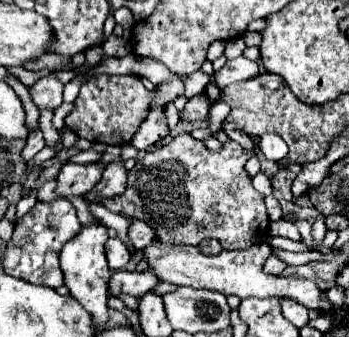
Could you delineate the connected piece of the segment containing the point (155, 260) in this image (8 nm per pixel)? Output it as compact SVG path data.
M153 241L151 245L143 249L143 257L149 261L149 267L157 273L161 281L195 287L195 289L213 289L223 295L237 295L241 299L251 295L253 297L287 297L307 305L309 309L323 309L323 313L331 311L329 299L319 301L319 287L313 281L263 273L263 263L267 259L267 253L271 253L271 247L267 243L253 245L243 251L221 251L219 255L213 255L213 257L203 255L197 247L191 247L191 245L165 245L161 241Z

